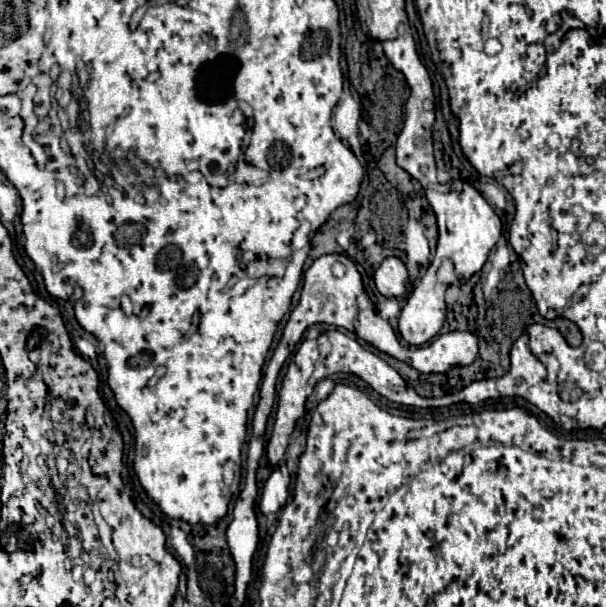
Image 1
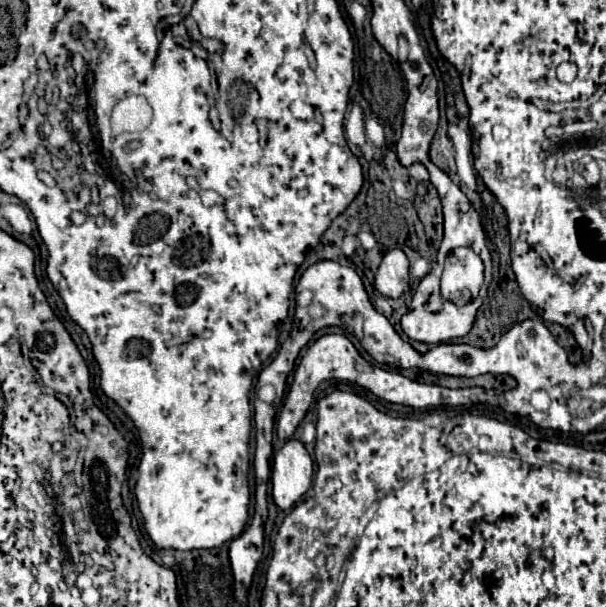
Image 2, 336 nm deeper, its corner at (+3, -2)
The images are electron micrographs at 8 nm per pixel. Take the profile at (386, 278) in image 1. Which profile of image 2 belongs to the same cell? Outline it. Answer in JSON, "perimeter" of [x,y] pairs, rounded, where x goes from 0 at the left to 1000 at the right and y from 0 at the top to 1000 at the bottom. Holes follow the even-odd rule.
{"perimeter":[[[644,412],[630,425],[617,471],[640,491],[660,491],[673,478],[673,425],[663,412]]]}

